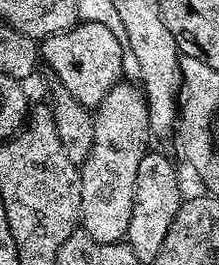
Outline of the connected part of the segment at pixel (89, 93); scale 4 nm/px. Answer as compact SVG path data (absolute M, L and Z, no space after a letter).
M80 21L67 31L48 35L38 44L38 48L42 62L47 62L48 69L55 74L54 82L69 89L69 93L73 93L73 97L77 97L77 101L89 109L105 101L109 89L113 89L113 85L124 78L124 44L113 37L105 25Z

